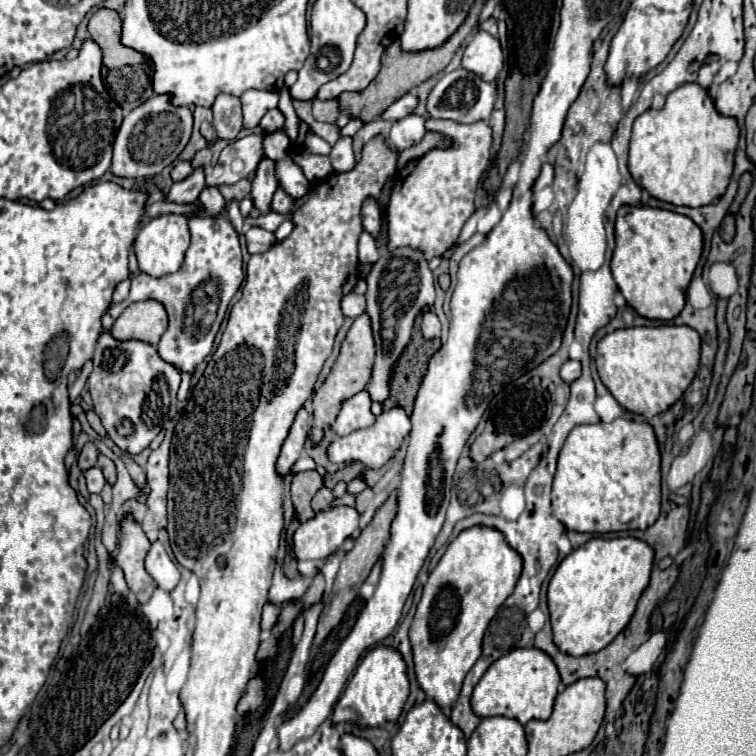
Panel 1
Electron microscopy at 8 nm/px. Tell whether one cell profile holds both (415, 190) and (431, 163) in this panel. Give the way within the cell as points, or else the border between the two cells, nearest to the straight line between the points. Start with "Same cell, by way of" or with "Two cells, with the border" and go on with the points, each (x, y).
Same cell, by way of (423, 177)

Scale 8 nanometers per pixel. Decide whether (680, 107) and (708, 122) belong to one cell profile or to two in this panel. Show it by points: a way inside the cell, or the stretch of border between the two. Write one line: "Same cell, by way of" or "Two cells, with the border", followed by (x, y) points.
Same cell, by way of (696, 107)

